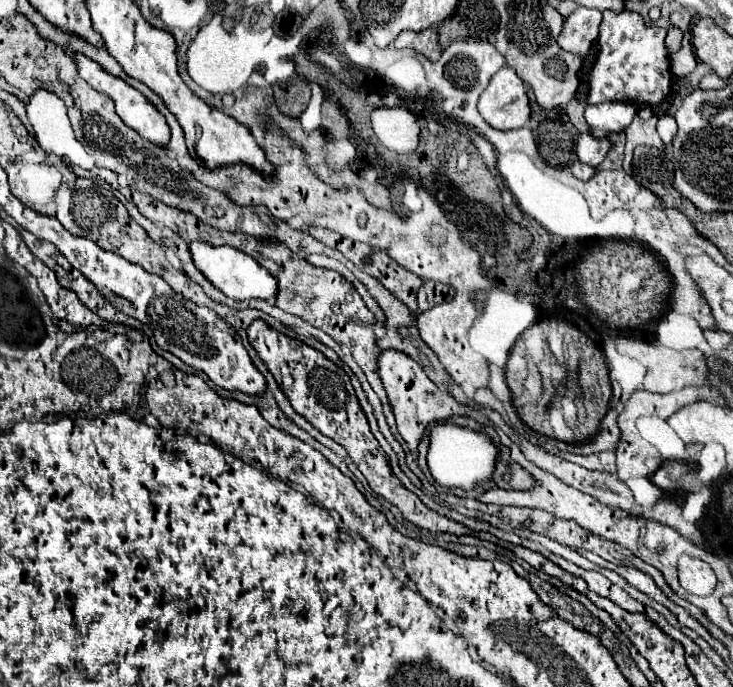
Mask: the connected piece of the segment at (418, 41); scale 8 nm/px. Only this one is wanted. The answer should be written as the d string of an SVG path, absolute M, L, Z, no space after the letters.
M430 27L430 29L424 29L424 31L402 31L396 41L394 41L396 49L404 49L404 47L410 47L422 55L426 55L430 61L438 61L442 49L438 45L438 33L436 33L436 27Z

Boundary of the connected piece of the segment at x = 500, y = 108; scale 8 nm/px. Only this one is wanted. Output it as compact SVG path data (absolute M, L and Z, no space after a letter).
M502 67L484 89L478 101L482 117L496 129L508 131L524 127L530 119L530 101L524 81L512 67Z

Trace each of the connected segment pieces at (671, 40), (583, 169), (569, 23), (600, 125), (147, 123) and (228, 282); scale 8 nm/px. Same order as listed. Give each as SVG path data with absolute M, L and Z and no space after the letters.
M678 27L668 29L668 35L666 35L666 49L668 49L668 55L672 55L672 53L680 47L680 41L682 41L682 31L680 31Z
M576 161L576 163L572 163L572 175L574 177L578 177L578 179L582 179L582 181L588 181L594 173L596 173L596 169L594 167L590 167L590 165L584 165L584 163L580 163L580 161Z
M578 7L572 15L566 17L566 25L562 35L558 37L558 45L570 53L586 55L592 41L598 37L598 27L602 21L602 11Z
M614 101L614 103L602 103L602 105L586 105L584 119L592 127L594 137L608 137L610 133L624 131L632 117L636 113L636 107L626 101Z
M78 53L78 55L76 55L76 63L78 63L78 75L80 75L86 83L90 83L94 89L106 93L106 95L116 103L116 113L120 115L120 119L122 119L128 127L136 129L144 139L152 141L154 145L162 145L162 147L164 147L164 145L168 143L168 139L170 139L170 127L168 127L164 115L162 115L138 89L130 87L130 85L128 85L126 81L122 81L120 77L114 77L112 73L104 71L96 61L92 61L90 57L84 57L84 53Z
M202 241L190 243L190 251L192 251L194 263L198 265L198 269L226 297L236 299L236 301L246 301L246 299L266 299L266 301L272 301L272 299L276 299L276 295L278 295L278 281L272 277L272 273L268 273L262 265L258 265L258 261L254 261L254 257L250 257L250 255L238 251L238 249L232 249L228 245L212 247L212 245L202 243Z

